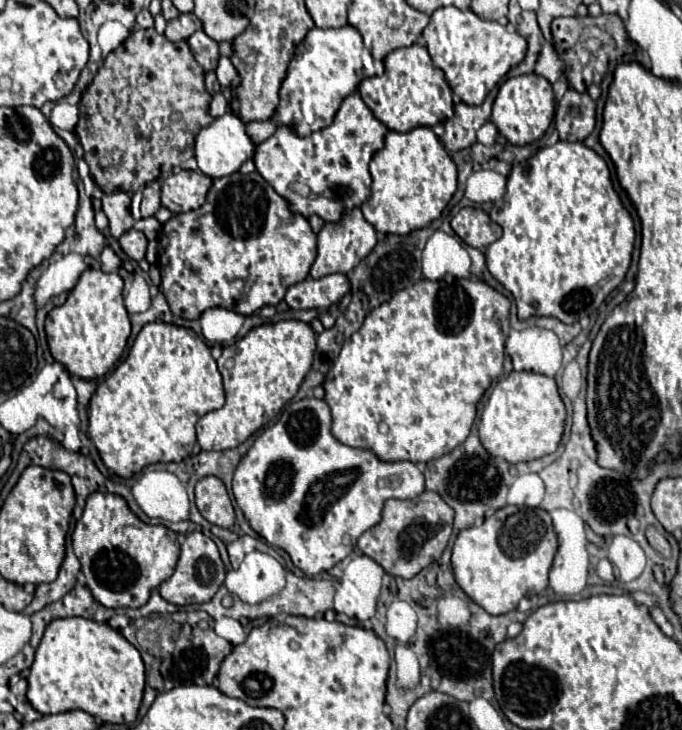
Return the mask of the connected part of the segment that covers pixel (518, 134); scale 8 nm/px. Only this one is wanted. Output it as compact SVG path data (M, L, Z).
M535 73L529 75L519 75L511 77L499 87L499 93L493 103L493 115L491 121L497 125L499 133L513 145L527 145L543 137L547 127L553 121L555 113L555 99L553 99L553 89L551 83Z

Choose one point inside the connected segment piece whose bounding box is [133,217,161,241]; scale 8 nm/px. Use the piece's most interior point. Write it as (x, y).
(149, 226)

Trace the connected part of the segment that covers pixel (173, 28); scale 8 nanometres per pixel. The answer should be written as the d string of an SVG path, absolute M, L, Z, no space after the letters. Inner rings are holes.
M187 13L187 15L179 15L177 19L169 21L167 23L167 29L165 29L165 37L169 41L183 41L187 39L193 31L197 31L201 27L199 19L193 15L193 13Z

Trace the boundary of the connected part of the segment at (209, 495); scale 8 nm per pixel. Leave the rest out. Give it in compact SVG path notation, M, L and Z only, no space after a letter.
M203 477L195 485L195 503L201 511L201 515L217 525L231 529L235 523L235 511L231 505L231 499L227 495L227 489L221 479L217 477Z

